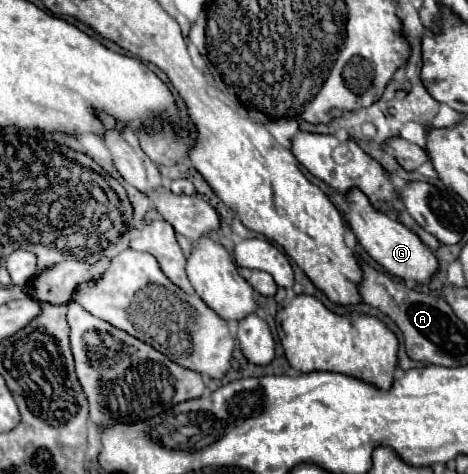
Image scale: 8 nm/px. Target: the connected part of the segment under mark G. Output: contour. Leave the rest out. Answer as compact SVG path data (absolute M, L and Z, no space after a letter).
M352 189L348 193L346 201L350 205L350 215L346 217L350 223L350 229L356 233L358 241L366 249L366 253L378 265L382 265L386 273L390 273L402 281L416 281L416 283L430 283L432 281L432 277L438 273L438 259L422 243L422 239L414 231L406 229L400 221L394 221L392 217L372 209L366 195L356 189Z

